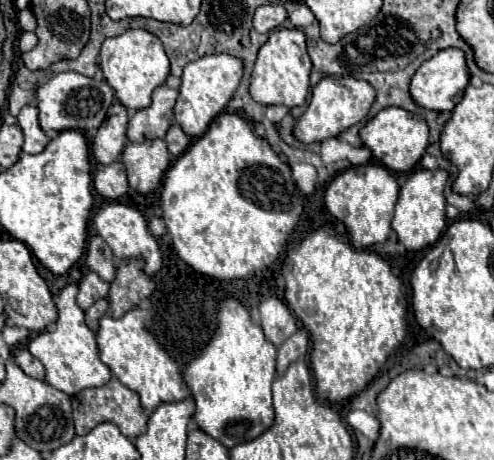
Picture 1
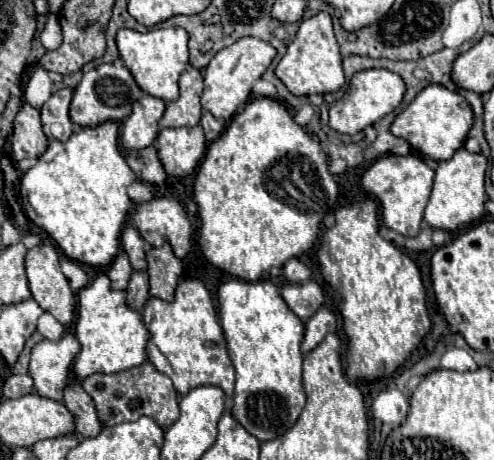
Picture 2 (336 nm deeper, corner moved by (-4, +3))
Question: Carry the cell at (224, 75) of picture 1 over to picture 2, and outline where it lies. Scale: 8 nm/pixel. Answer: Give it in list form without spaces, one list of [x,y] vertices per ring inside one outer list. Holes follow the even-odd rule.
[[[240,38],[232,46],[220,50],[204,70],[204,92],[200,96],[202,110],[210,112],[214,118],[230,120],[236,114],[238,106],[248,100],[252,84],[264,74],[274,56],[274,46],[258,38]]]

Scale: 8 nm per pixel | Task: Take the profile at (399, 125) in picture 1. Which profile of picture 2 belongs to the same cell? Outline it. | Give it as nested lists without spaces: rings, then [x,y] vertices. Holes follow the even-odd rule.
[[[430,84],[410,102],[406,110],[402,110],[394,118],[394,122],[390,124],[390,132],[398,138],[404,138],[414,152],[438,162],[448,160],[458,148],[462,148],[470,126],[472,126],[472,110],[468,102],[460,94],[448,92],[440,84]]]

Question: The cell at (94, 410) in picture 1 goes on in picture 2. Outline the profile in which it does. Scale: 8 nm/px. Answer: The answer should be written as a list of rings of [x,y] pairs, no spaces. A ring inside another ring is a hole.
[[[144,362],[140,370],[124,370],[116,374],[96,374],[82,382],[82,388],[92,396],[96,404],[96,414],[100,420],[100,426],[116,426],[128,420],[138,420],[142,414],[150,416],[160,428],[168,428],[178,418],[178,394],[172,386],[172,380],[158,372],[150,362]]]

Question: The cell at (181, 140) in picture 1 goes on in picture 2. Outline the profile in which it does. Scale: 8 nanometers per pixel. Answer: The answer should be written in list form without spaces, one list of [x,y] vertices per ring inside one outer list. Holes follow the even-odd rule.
[[[204,112],[204,114],[202,114],[200,126],[202,126],[202,130],[204,130],[206,142],[212,142],[212,140],[216,140],[216,136],[220,136],[220,132],[224,130],[224,122],[216,120],[216,118],[214,118],[210,112]]]

